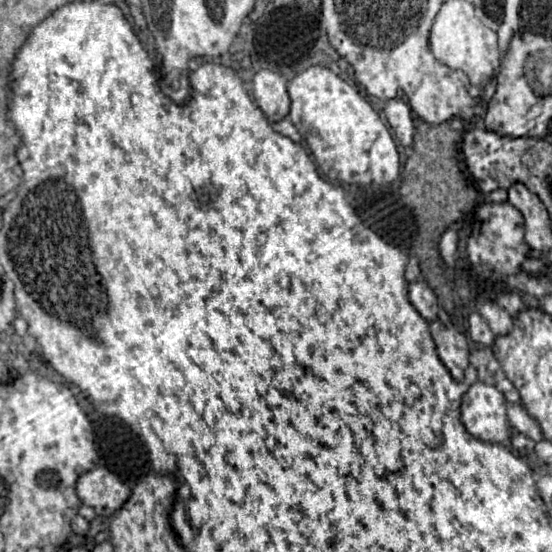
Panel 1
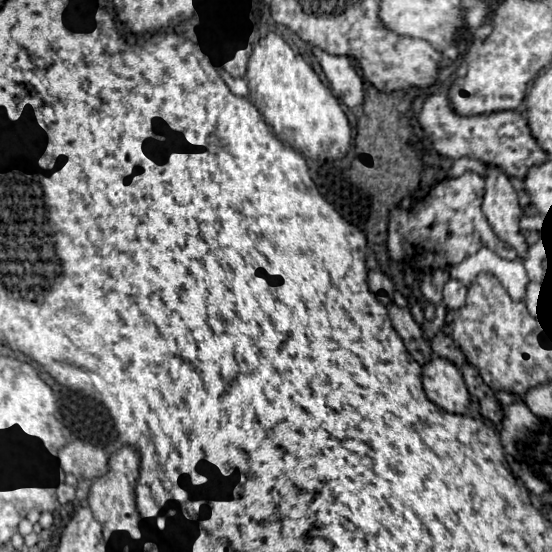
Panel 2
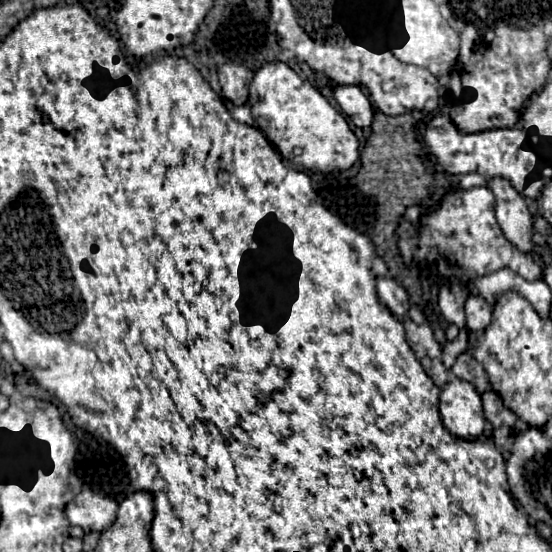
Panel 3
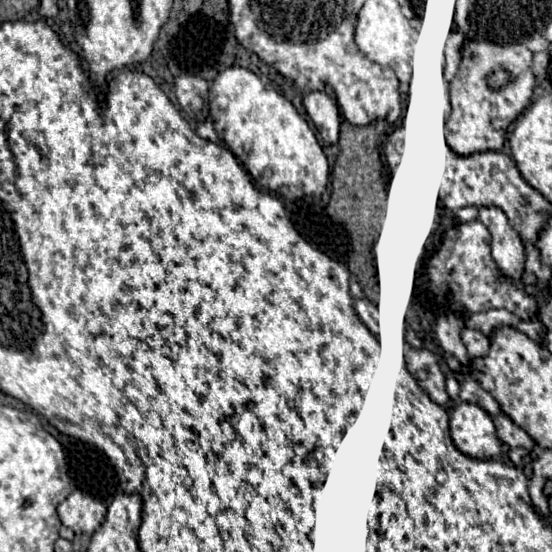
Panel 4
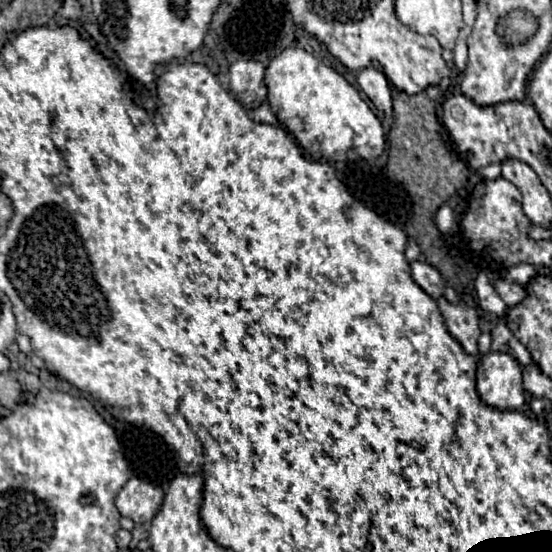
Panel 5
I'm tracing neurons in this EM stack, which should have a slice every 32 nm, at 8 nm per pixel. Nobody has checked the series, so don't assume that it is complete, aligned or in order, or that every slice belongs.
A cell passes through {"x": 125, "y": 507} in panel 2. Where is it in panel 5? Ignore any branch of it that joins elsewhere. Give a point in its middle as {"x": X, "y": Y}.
{"x": 177, "y": 536}

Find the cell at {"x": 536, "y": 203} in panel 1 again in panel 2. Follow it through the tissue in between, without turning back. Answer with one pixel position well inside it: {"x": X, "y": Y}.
{"x": 500, "y": 205}

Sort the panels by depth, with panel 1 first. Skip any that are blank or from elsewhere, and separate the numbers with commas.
1, 5, 4, 3, 2

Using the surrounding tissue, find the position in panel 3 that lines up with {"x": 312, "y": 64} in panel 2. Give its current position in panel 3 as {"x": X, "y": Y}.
{"x": 320, "y": 89}

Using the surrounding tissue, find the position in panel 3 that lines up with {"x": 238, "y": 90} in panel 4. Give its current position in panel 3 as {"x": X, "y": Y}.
{"x": 278, "y": 83}

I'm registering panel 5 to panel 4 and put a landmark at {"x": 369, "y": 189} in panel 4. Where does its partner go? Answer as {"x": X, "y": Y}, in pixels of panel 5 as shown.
{"x": 430, "y": 154}

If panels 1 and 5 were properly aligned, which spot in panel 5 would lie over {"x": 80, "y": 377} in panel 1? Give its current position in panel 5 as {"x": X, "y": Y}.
{"x": 97, "y": 386}

